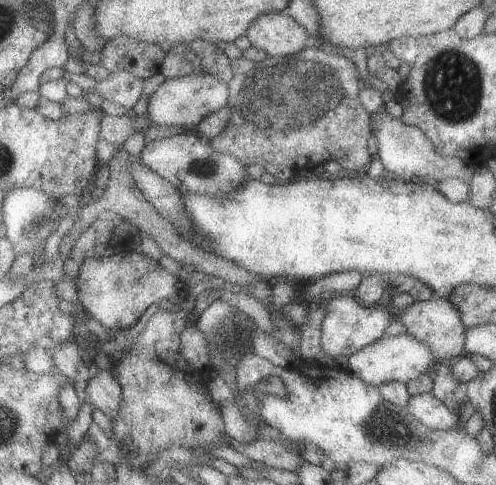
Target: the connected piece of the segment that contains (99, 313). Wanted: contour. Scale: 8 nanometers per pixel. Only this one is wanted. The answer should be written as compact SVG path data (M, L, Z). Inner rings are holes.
M138 250L131 252L115 253L108 257L89 256L83 261L80 275L75 278L77 283L82 308L85 316L94 318L99 324L105 326L108 331L122 329L131 326L147 308L155 307L162 298L170 298L176 302L183 300L186 285L177 278L163 270L162 266L151 258L147 258Z

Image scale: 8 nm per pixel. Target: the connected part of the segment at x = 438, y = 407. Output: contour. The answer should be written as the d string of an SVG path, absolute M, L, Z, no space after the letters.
M430 392L410 395L406 408L423 426L447 430L457 427L459 415Z

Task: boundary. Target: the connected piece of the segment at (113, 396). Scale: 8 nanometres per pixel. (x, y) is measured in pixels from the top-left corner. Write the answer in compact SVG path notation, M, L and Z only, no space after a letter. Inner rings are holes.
M93 370L83 389L86 392L86 401L99 408L106 417L111 419L117 414L120 388L109 370Z

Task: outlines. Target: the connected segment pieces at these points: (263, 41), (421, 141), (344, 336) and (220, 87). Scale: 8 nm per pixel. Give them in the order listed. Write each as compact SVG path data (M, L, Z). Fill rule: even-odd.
M286 9L268 12L252 20L245 36L257 50L269 57L289 56L305 46L306 30L287 14Z
M385 109L382 114L377 112L371 115L371 128L374 129L373 134L378 143L375 156L383 165L384 175L405 182L423 180L434 184L446 178L456 178L469 183L473 166L465 164L461 159L438 153L423 131L406 125L400 118L391 117Z
M342 294L335 298L329 298L329 302L323 302L322 307L324 308L324 317L321 321L320 350L333 357L337 354L349 356L374 343L378 338L384 336L384 332L391 321L397 320L397 316L387 300L375 305L364 305L354 296Z
M183 75L165 79L148 97L146 116L151 123L165 124L177 131L187 132L209 112L228 104L228 88L225 83L209 75Z

